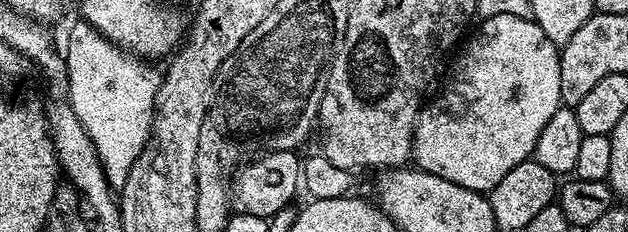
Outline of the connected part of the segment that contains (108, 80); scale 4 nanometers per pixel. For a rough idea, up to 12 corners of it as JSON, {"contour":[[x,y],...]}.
{"contour":[[83,20],[66,100],[109,186],[152,134],[161,75]]}

